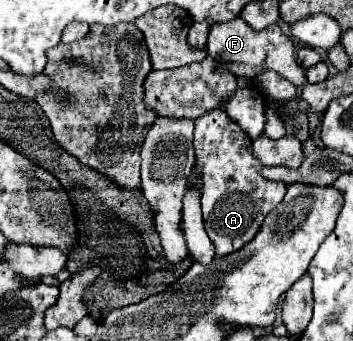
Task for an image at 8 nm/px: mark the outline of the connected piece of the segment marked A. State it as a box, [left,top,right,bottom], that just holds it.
[193,110,285,256]

